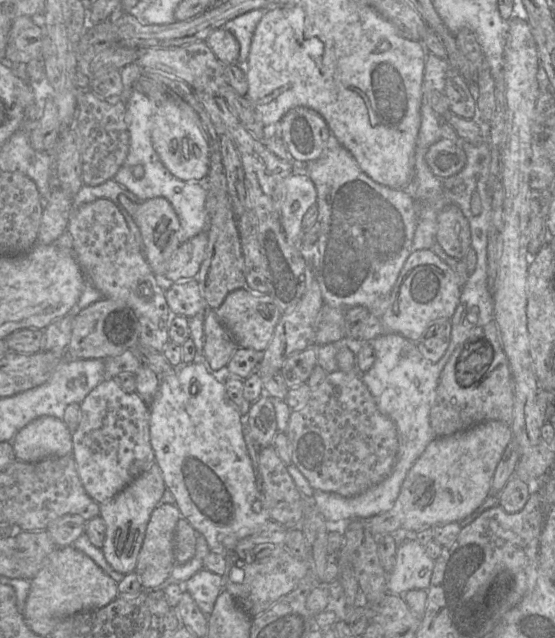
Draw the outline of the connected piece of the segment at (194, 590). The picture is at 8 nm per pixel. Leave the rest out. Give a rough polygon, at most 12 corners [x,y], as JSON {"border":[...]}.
{"border":[[201,569],[183,584],[209,616],[223,590],[223,577]]}

